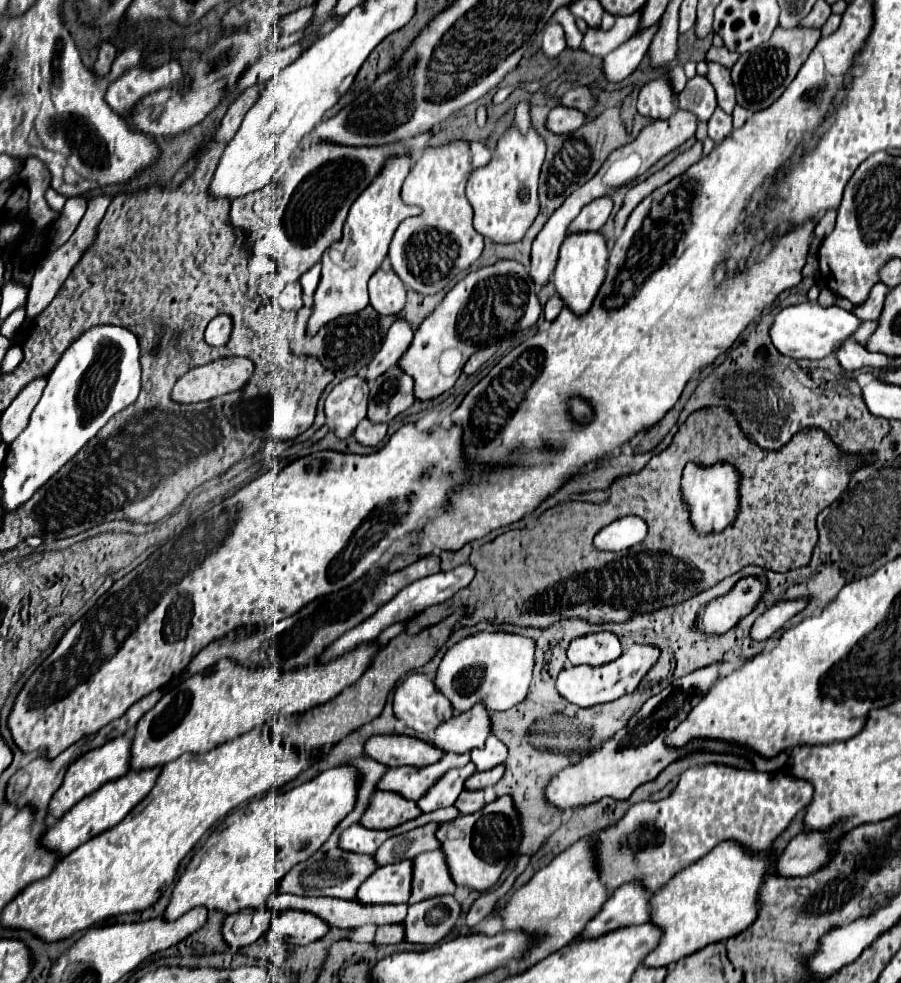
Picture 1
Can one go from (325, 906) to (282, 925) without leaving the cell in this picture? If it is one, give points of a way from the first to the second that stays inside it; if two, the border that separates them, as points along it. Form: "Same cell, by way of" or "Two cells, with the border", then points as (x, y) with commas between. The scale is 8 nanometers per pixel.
Two cells, with the border (279, 913), (287, 911), (289, 909), (296, 911), (312, 912), (312, 915), (317, 915), (320, 919), (323, 919), (328, 924), (329, 928)

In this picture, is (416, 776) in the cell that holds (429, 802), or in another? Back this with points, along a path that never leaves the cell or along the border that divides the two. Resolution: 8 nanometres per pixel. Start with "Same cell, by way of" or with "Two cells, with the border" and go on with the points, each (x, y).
Two cells, with the border (416, 802), (422, 795), (426, 794), (426, 791), (433, 784), (436, 784), (436, 781), (448, 769), (464, 767), (471, 760)

